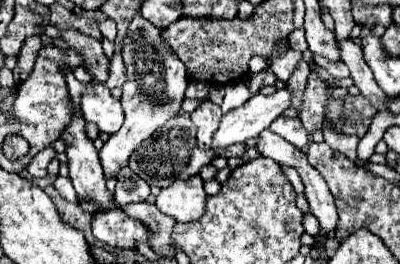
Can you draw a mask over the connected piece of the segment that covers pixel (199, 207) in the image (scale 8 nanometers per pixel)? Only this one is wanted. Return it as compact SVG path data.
M191 176L161 188L155 204L163 214L173 216L177 222L195 222L205 212L205 200L207 194L203 190L201 176Z

